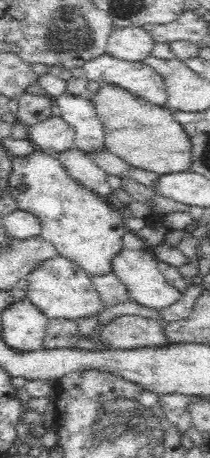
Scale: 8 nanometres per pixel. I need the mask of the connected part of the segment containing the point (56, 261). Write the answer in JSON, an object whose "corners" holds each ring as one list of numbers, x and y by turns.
{"corners":[[55,255,34,267,26,276,27,290,25,298,29,299,47,319,67,319,75,321,77,318,98,315,105,308,95,290,92,278,75,262,64,256]]}

